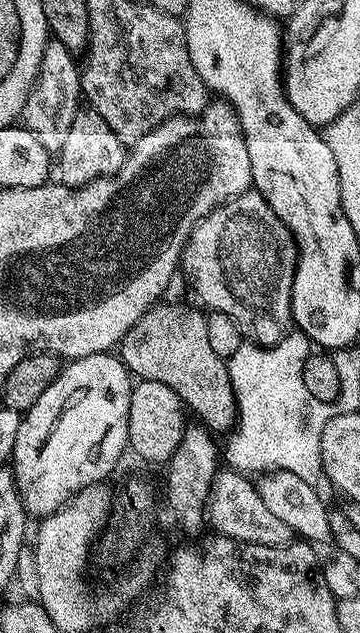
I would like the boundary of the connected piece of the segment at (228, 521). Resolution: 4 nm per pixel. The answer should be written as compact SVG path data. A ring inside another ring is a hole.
M220 468L212 482L212 490L206 503L206 522L213 526L217 535L250 544L270 544L281 546L293 541L294 535L282 520L277 518L262 504L262 496L256 490L256 482L249 475L239 474L231 468Z

